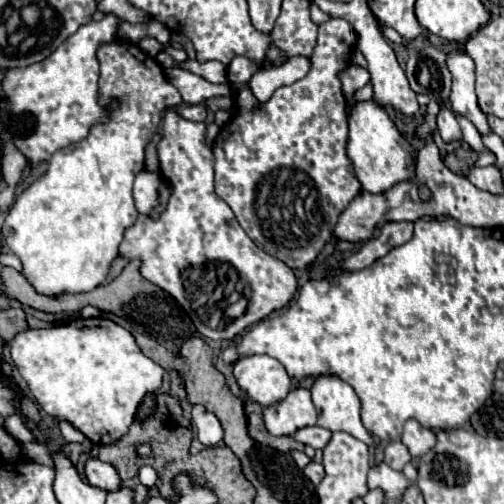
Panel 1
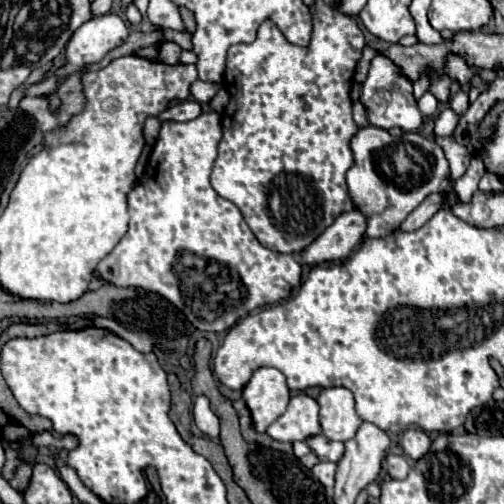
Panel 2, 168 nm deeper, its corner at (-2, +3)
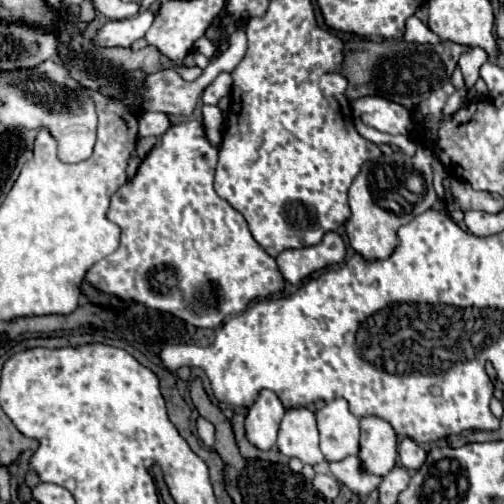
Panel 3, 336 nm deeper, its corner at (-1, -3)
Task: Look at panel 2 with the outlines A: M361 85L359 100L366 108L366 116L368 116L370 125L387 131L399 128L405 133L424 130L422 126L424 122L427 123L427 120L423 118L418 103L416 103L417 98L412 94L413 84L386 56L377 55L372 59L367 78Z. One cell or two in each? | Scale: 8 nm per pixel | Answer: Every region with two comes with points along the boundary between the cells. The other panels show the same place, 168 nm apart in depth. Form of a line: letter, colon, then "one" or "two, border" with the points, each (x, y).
A: one

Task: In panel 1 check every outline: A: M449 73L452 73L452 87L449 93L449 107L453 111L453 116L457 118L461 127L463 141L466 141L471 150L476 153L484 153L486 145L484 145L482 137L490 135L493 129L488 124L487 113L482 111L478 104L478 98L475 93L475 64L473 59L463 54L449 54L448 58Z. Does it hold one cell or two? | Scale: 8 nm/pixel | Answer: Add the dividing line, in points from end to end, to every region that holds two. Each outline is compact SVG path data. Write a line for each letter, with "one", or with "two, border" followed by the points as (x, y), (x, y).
A: two, border (457, 118), (460, 116), (467, 118), (482, 136)

